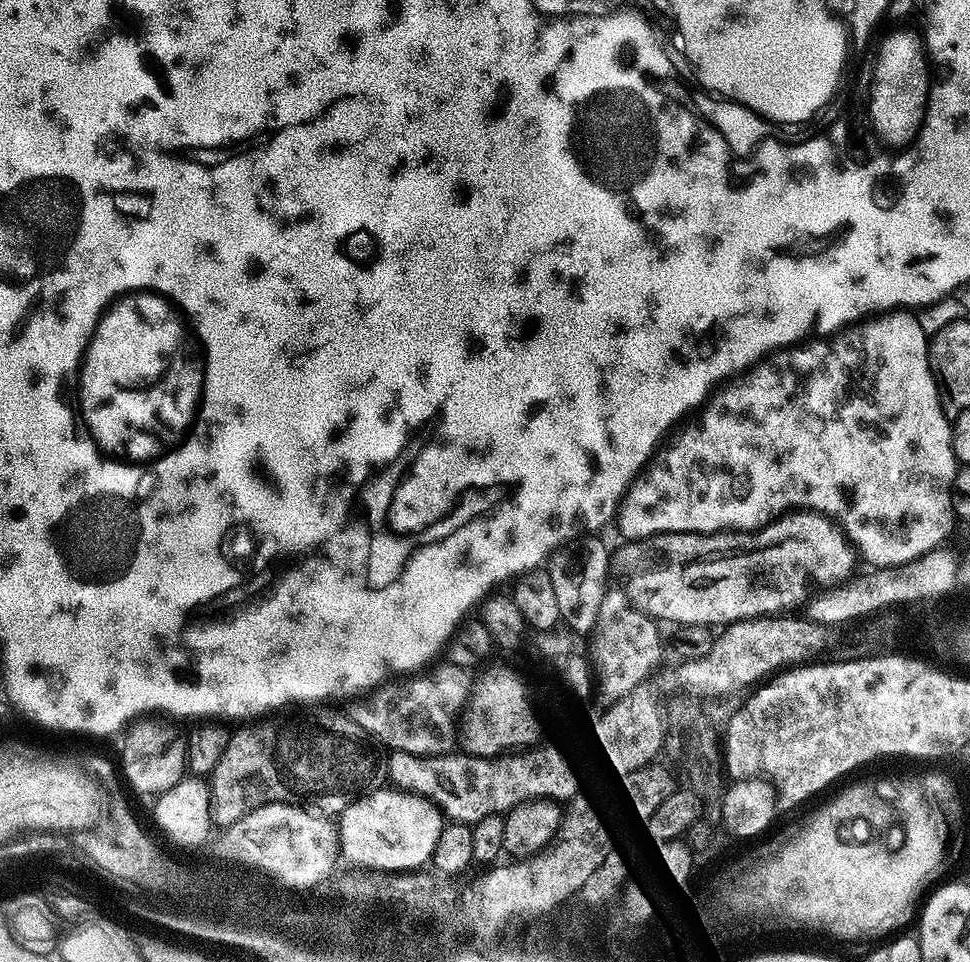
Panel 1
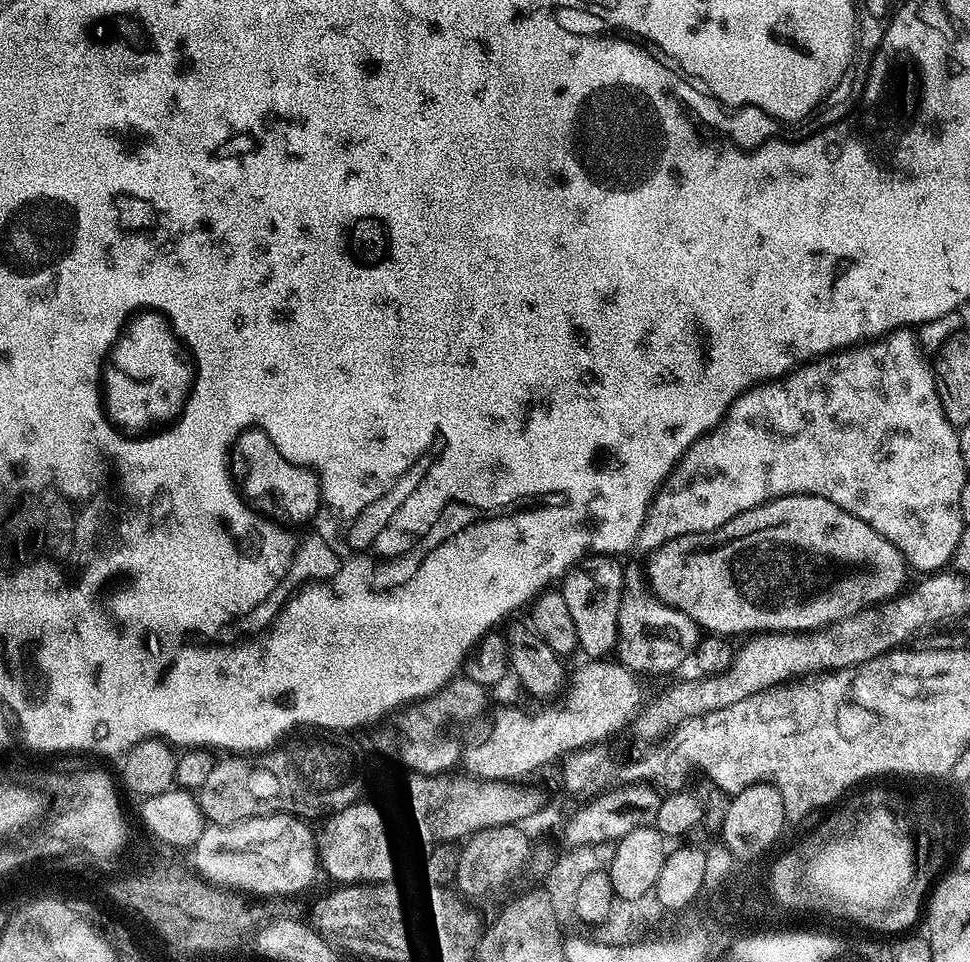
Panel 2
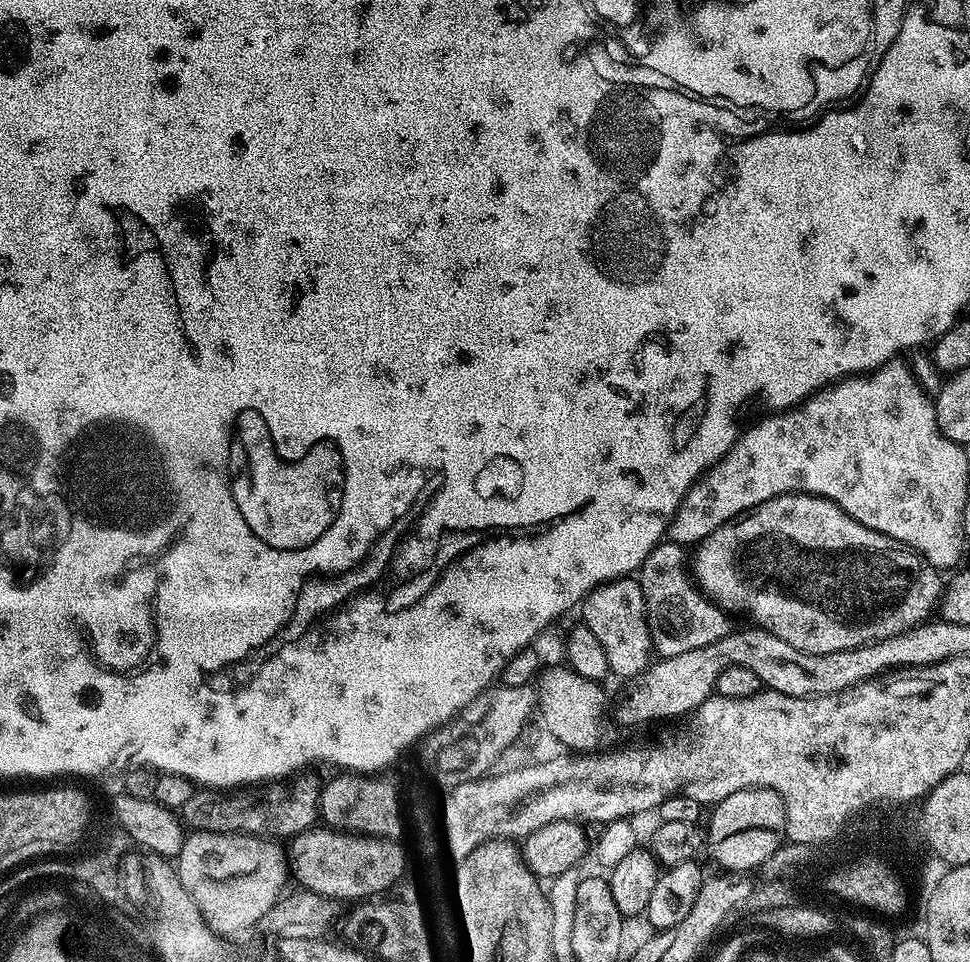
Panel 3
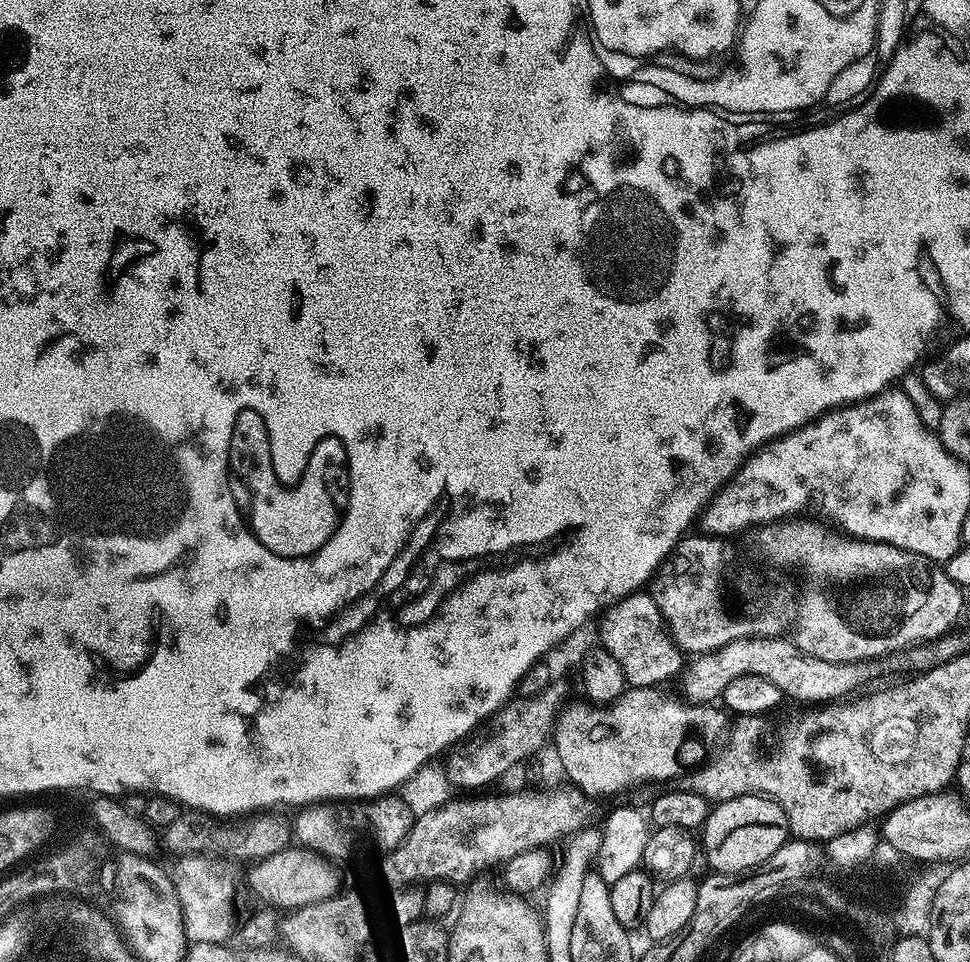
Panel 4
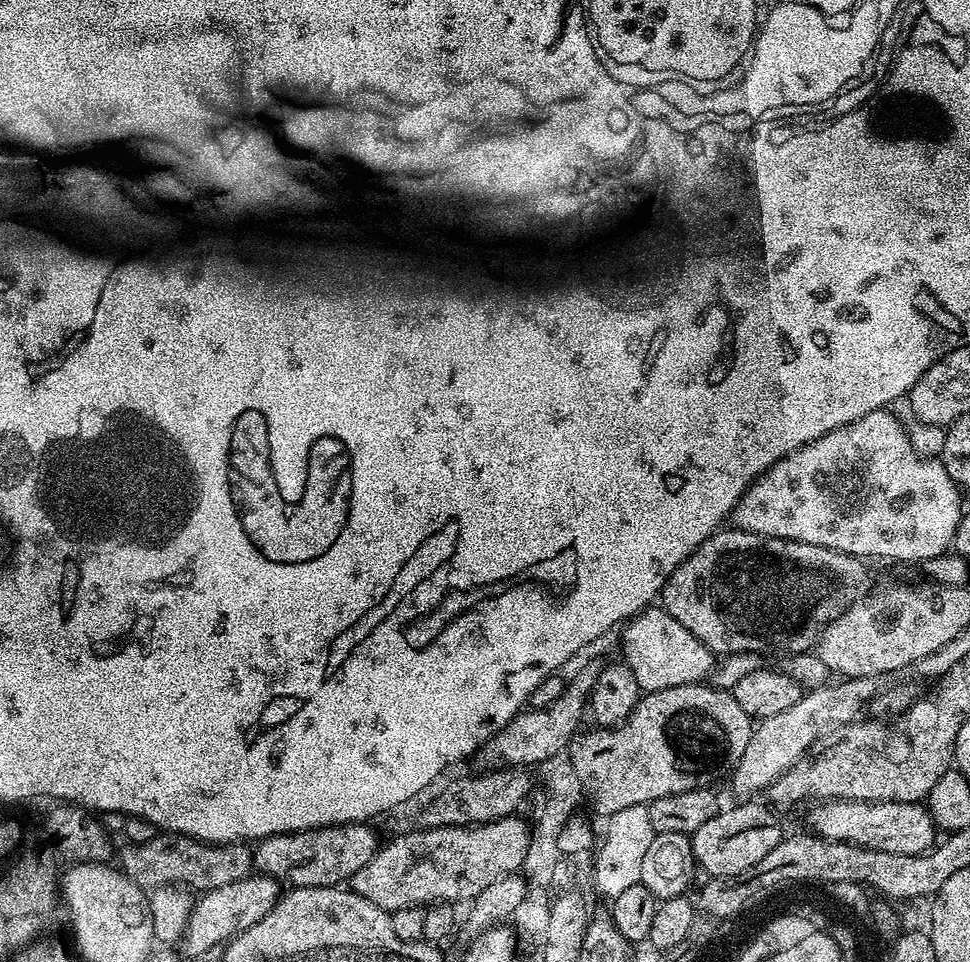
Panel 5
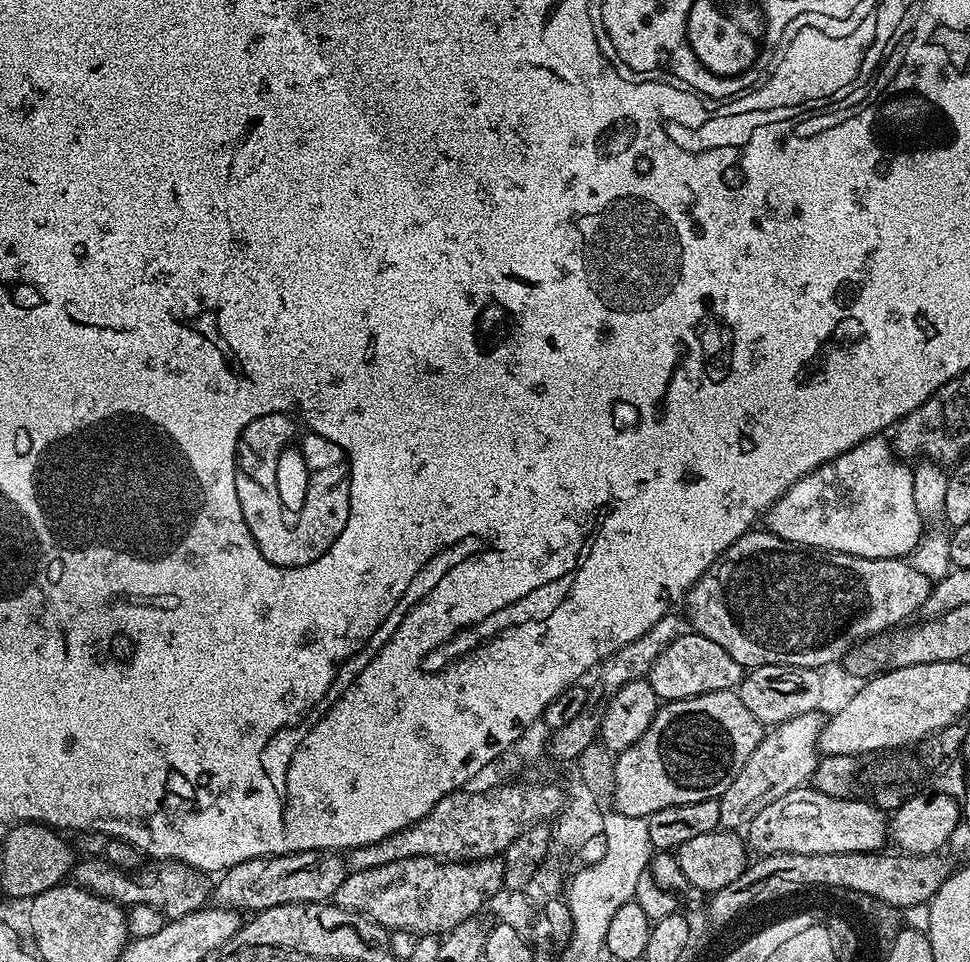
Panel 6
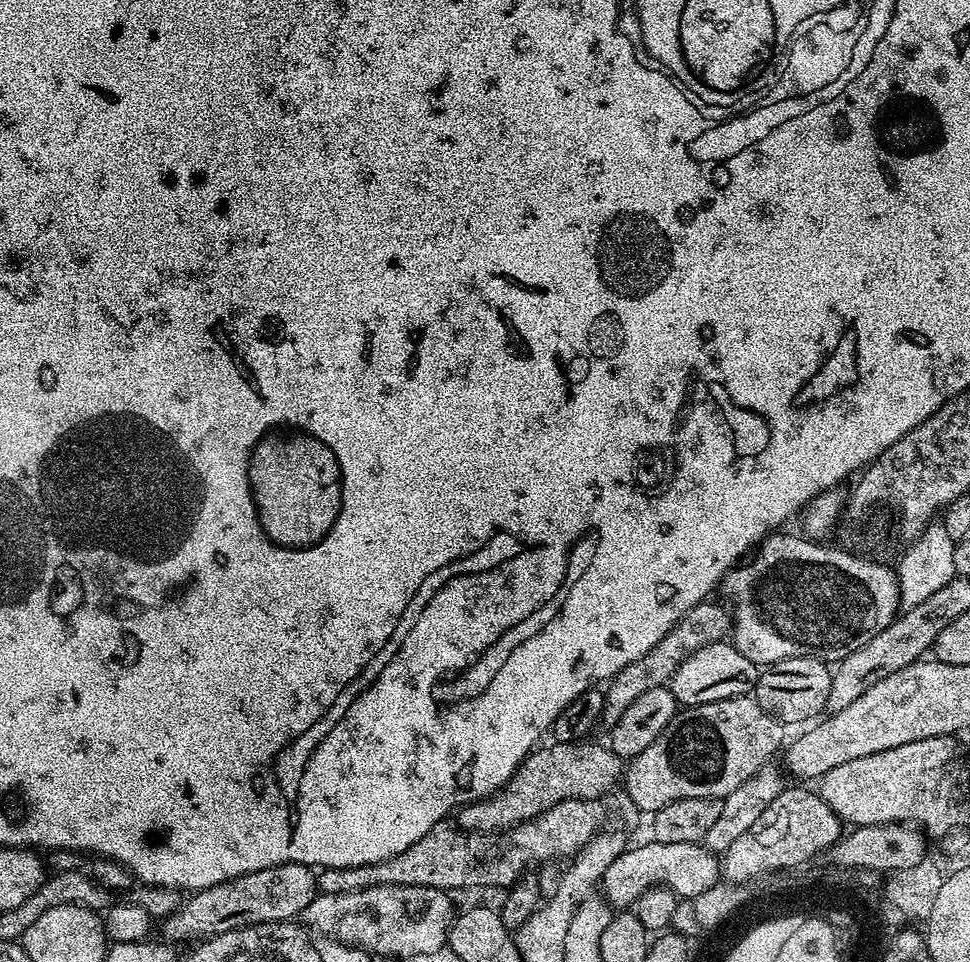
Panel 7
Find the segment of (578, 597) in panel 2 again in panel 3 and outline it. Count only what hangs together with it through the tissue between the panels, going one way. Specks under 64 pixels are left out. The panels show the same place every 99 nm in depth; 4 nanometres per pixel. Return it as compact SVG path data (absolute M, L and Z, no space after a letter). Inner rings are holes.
M621 576L619 580L608 580L599 584L584 597L583 608L582 623L593 632L594 638L598 638L602 650L606 650L608 670L613 677L634 678L648 667L654 649L648 627L648 607L639 579Z

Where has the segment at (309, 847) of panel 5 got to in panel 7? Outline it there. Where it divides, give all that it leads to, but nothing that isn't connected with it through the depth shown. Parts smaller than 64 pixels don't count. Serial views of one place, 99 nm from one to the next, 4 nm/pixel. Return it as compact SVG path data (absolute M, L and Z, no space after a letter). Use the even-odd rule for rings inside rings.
M279 864L276 868L251 872L245 876L222 882L218 886L204 888L201 892L193 892L176 911L163 917L165 936L163 939L168 942L176 942L172 940L203 942L209 936L217 936L239 928L249 928L255 924L282 924L295 921L318 894L318 880L314 872L312 876L312 872L313 869L307 864Z

